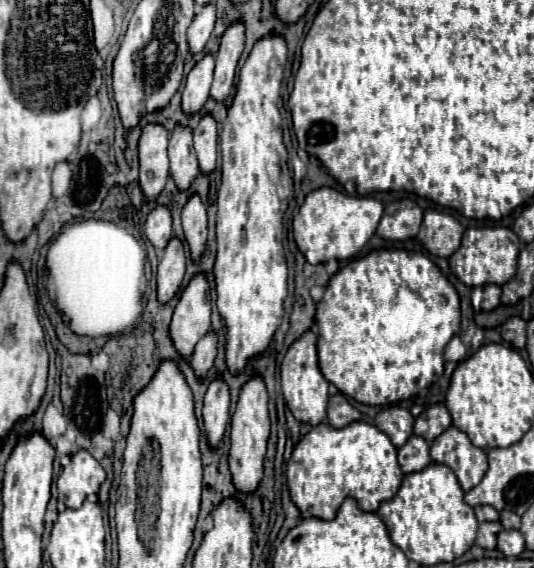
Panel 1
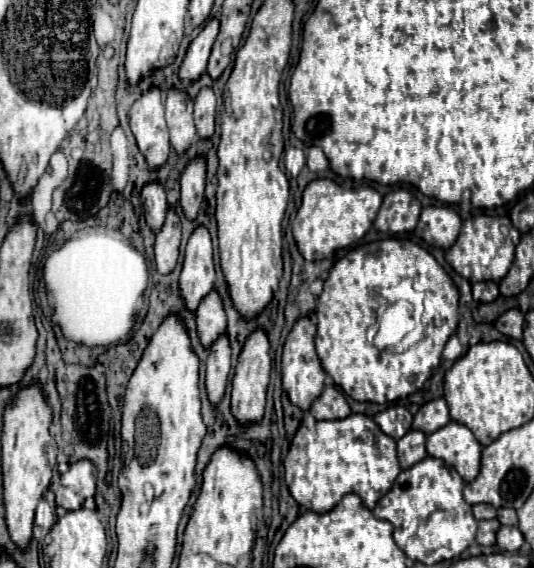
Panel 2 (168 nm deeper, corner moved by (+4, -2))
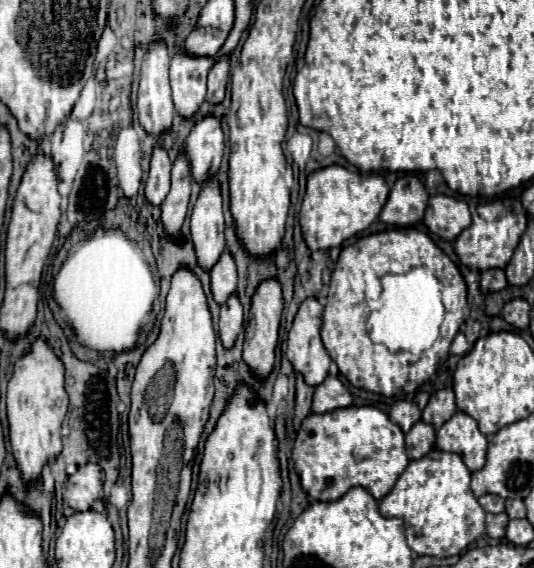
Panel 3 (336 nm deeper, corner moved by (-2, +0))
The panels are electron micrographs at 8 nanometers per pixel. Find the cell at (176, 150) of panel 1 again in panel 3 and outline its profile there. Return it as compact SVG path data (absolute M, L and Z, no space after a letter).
M176 53L170 65L170 85L176 113L190 117L198 111L206 97L206 75L214 65L212 57L192 57Z

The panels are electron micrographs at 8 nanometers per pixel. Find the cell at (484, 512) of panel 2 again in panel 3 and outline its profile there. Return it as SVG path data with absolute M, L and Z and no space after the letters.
M484 495L478 499L480 505L484 507L484 511L488 513L502 513L504 511L504 499L496 497L496 495Z

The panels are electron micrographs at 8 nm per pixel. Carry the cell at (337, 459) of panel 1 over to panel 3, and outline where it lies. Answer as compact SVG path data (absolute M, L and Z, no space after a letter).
M350 405L348 409L334 409L332 413L310 413L298 431L292 461L304 491L318 501L336 501L356 485L368 489L374 499L380 501L410 463L402 429L392 423L384 411L372 405Z

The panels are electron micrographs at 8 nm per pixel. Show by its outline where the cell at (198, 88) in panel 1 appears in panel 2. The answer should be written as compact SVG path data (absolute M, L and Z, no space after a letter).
M210 19L206 23L206 27L202 29L202 33L190 43L190 47L186 51L184 63L182 63L180 73L178 73L182 81L194 83L206 71L206 63L208 63L216 35L218 35L218 19Z

